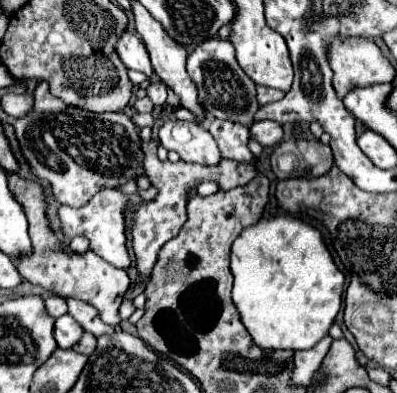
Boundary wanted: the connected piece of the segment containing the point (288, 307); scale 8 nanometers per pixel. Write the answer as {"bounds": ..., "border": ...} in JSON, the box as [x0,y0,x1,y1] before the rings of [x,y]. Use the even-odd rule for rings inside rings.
{"bounds":[230,215,344,351],"border":[[[280,215],[280,217],[260,219],[256,225],[244,229],[232,245],[230,269],[234,275],[232,301],[252,341],[260,349],[290,349],[290,351],[310,349],[322,337],[328,335],[342,307],[344,275],[332,261],[332,255],[324,245],[322,233],[302,219]]]}

